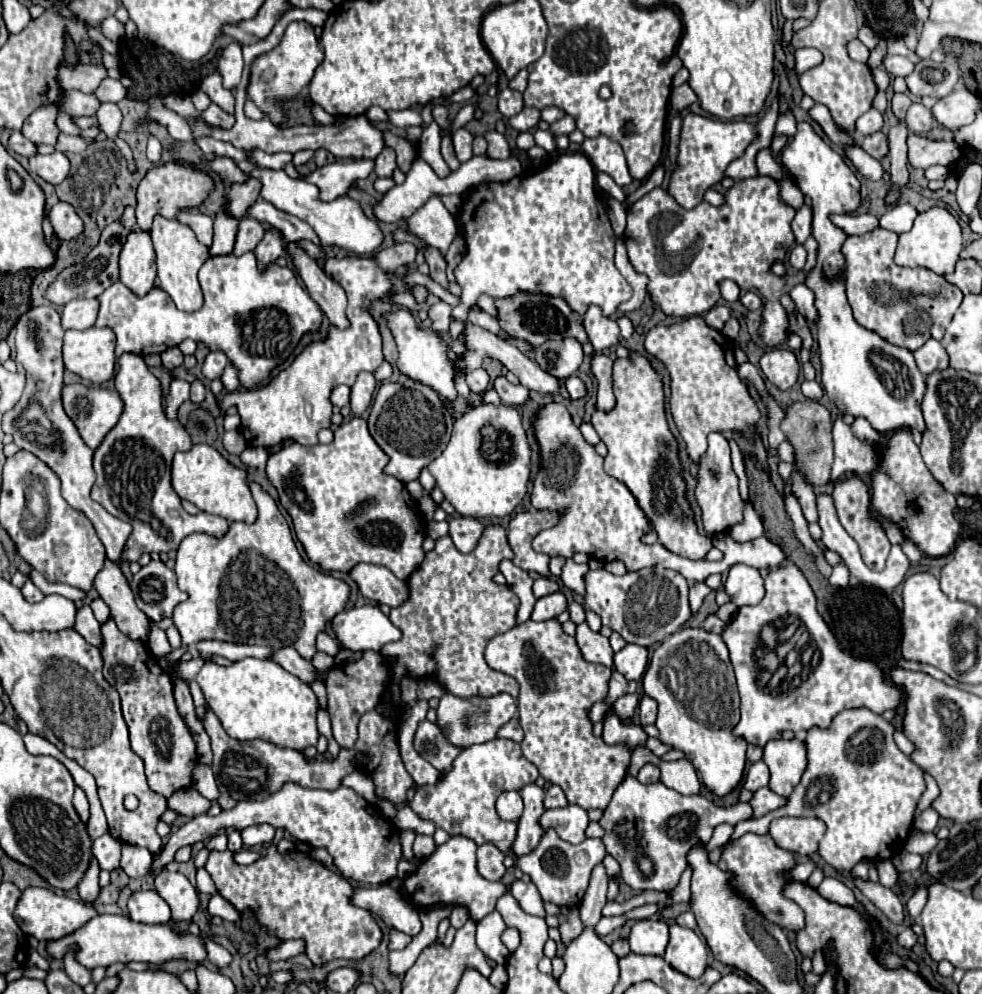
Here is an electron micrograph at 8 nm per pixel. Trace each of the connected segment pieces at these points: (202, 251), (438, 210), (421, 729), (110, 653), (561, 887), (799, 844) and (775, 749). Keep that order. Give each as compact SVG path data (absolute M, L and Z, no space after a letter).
M160 215L152 223L150 237L152 237L152 243L154 243L154 251L156 251L160 289L164 289L172 297L172 301L176 303L178 309L198 311L204 303L202 289L200 289L200 283L198 283L198 271L204 265L204 261L210 257L206 245L202 245L196 239L196 235L190 227L178 223L176 219L164 219Z
M432 195L416 213L408 219L408 231L420 237L430 247L448 251L452 239L458 233L458 225L450 211L444 207L440 195Z
M420 721L418 723L418 729L416 729L416 735L414 735L414 749L428 761L432 763L440 773L444 771L450 771L452 767L452 761L458 757L458 753L462 749L450 745L442 731L430 723L430 721Z
M112 619L102 625L102 635L104 677L110 685L114 679L114 687L120 693L122 713L130 729L132 751L144 761L148 787L164 797L170 797L174 791L192 785L192 769L198 763L196 743L174 703L170 675L160 669L158 661L140 641L132 641L122 635Z
M550 827L540 839L540 845L530 851L528 855L518 857L518 867L532 879L532 883L538 887L540 895L544 901L562 905L562 907L574 907L576 903L582 901L588 881L590 881L590 871L594 869L596 863L600 863L606 857L606 849L602 839L586 839L584 843L572 845L562 841L556 831Z
M780 817L770 823L770 837L780 849L808 857L818 851L818 843L826 831L826 823L814 817Z
M800 737L790 741L776 739L764 747L764 763L770 767L770 789L782 797L788 797L800 783L806 771L806 745Z

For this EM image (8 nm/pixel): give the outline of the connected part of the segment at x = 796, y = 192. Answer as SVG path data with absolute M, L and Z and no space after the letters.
M784 177L782 181L780 181L780 199L786 203L786 205L790 205L792 209L800 209L802 205L804 205L804 195L802 195L802 191L794 185L794 181L792 179L788 179L788 177Z

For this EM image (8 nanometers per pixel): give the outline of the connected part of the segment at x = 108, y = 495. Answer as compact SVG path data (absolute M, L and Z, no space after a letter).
M120 355L118 357L118 371L116 371L116 391L120 393L124 401L124 413L120 415L118 423L108 431L104 441L98 445L94 451L94 471L96 471L96 483L92 487L92 499L98 501L108 513L114 517L128 521L132 525L130 539L126 541L124 557L128 561L138 561L142 553L162 553L176 549L180 541L190 535L190 533L206 533L216 539L222 539L226 535L230 523L224 517L210 515L200 511L198 515L190 515L182 509L180 499L176 491L172 489L170 483L170 467L172 467L172 457L176 451L190 451L192 441L188 431L178 419L168 419L162 403L162 385L160 381L150 373L148 365L144 363L142 355Z

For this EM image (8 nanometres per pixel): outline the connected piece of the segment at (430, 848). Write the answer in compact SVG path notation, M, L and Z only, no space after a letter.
M416 835L416 841L414 841L414 855L416 855L418 859L430 857L430 855L434 853L434 849L436 849L436 843L434 843L432 837L428 837L428 835Z

